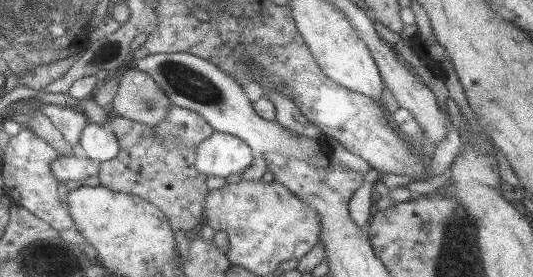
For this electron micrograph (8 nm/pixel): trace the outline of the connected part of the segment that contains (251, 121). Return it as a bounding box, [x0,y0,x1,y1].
[132,51,319,160]

